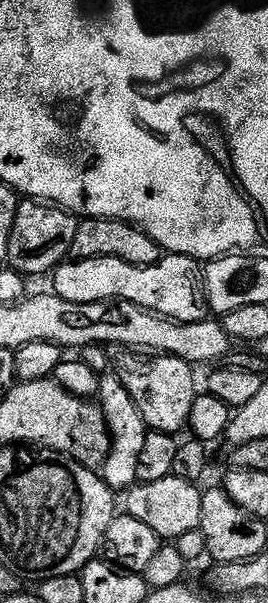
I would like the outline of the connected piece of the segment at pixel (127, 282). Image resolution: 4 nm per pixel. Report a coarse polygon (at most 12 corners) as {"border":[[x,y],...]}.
{"border":[[113,255],[51,272],[62,301],[125,299],[175,323],[210,315],[201,260]]}

